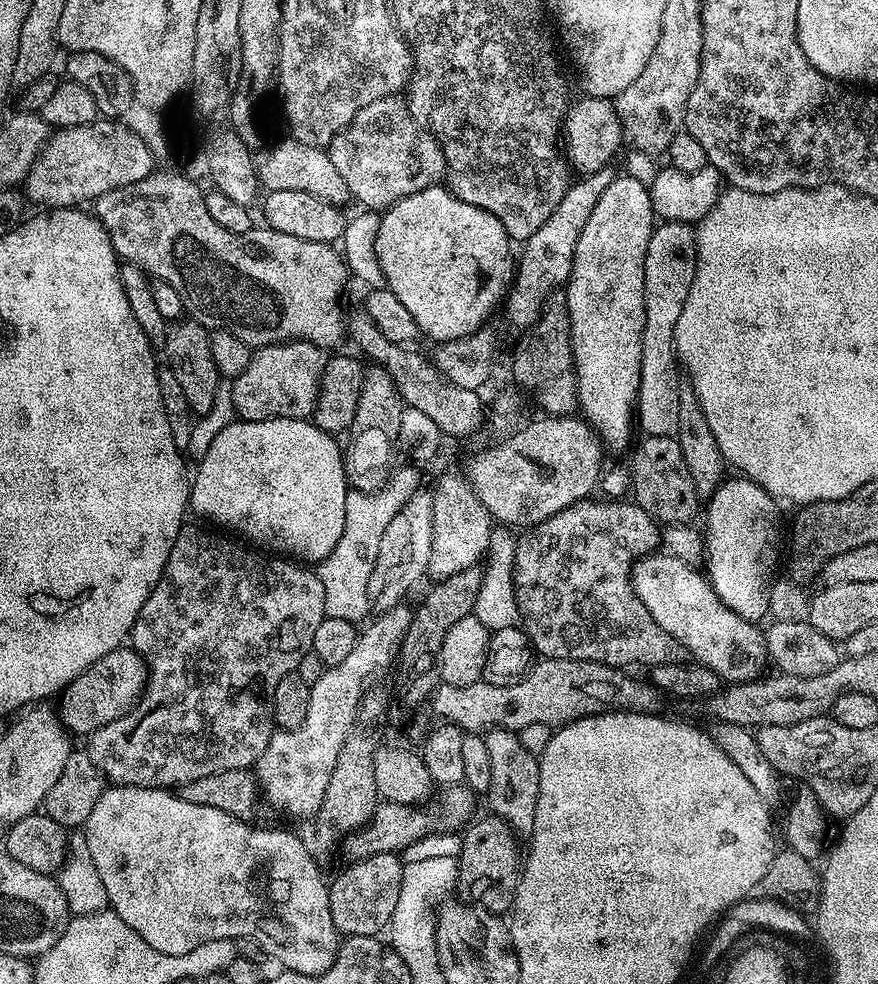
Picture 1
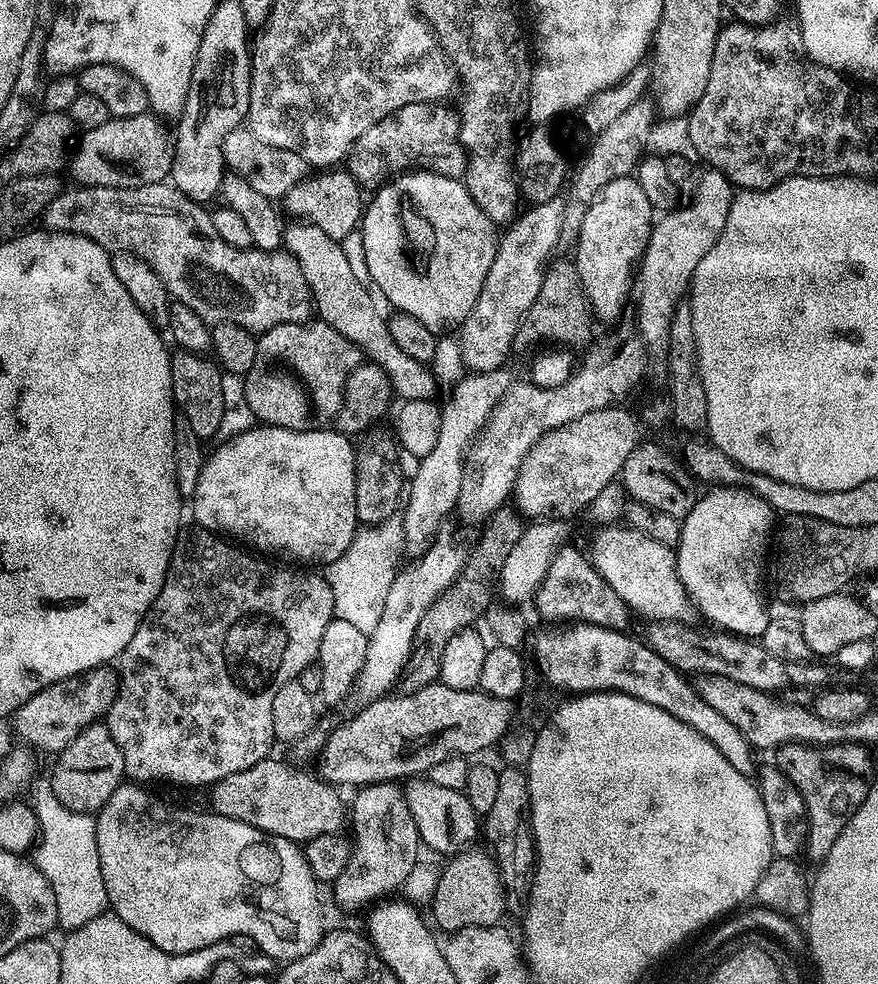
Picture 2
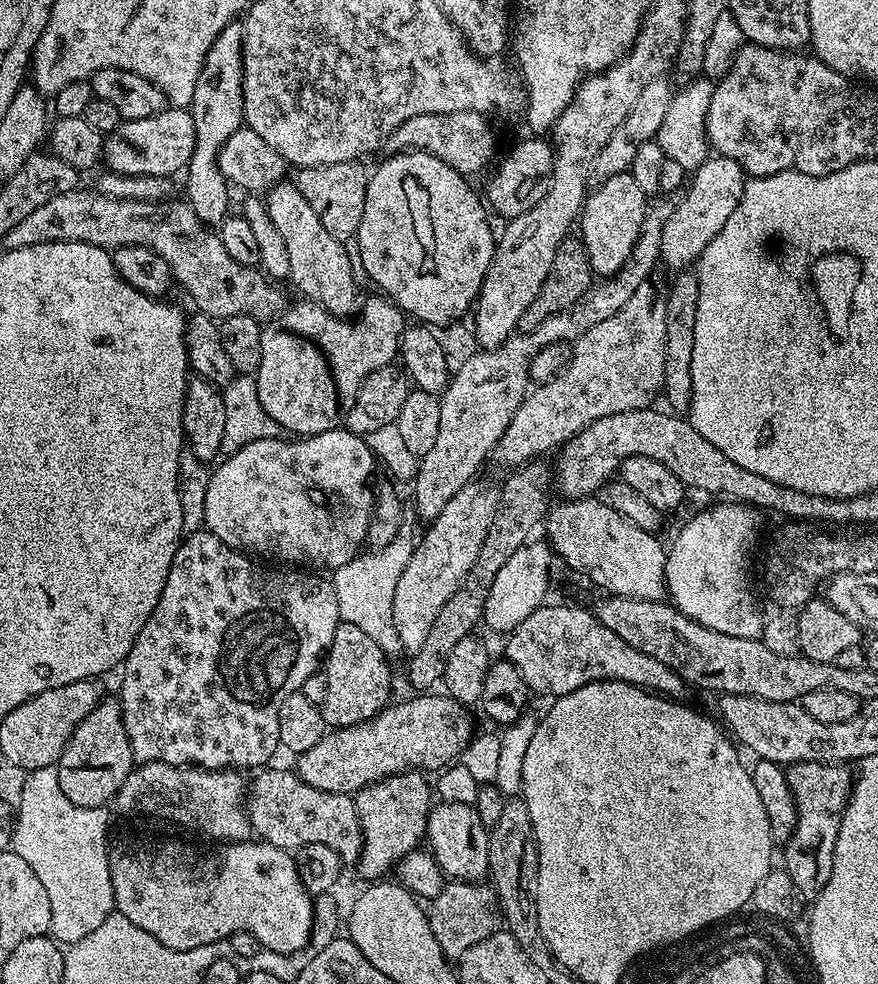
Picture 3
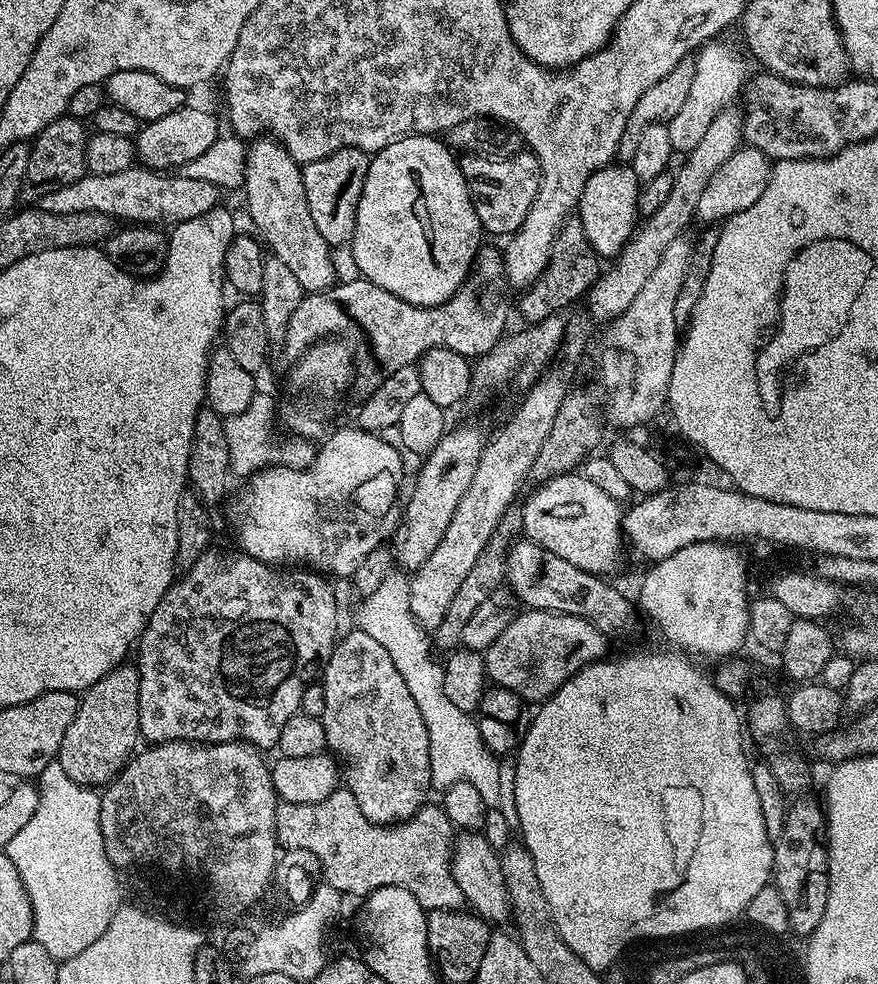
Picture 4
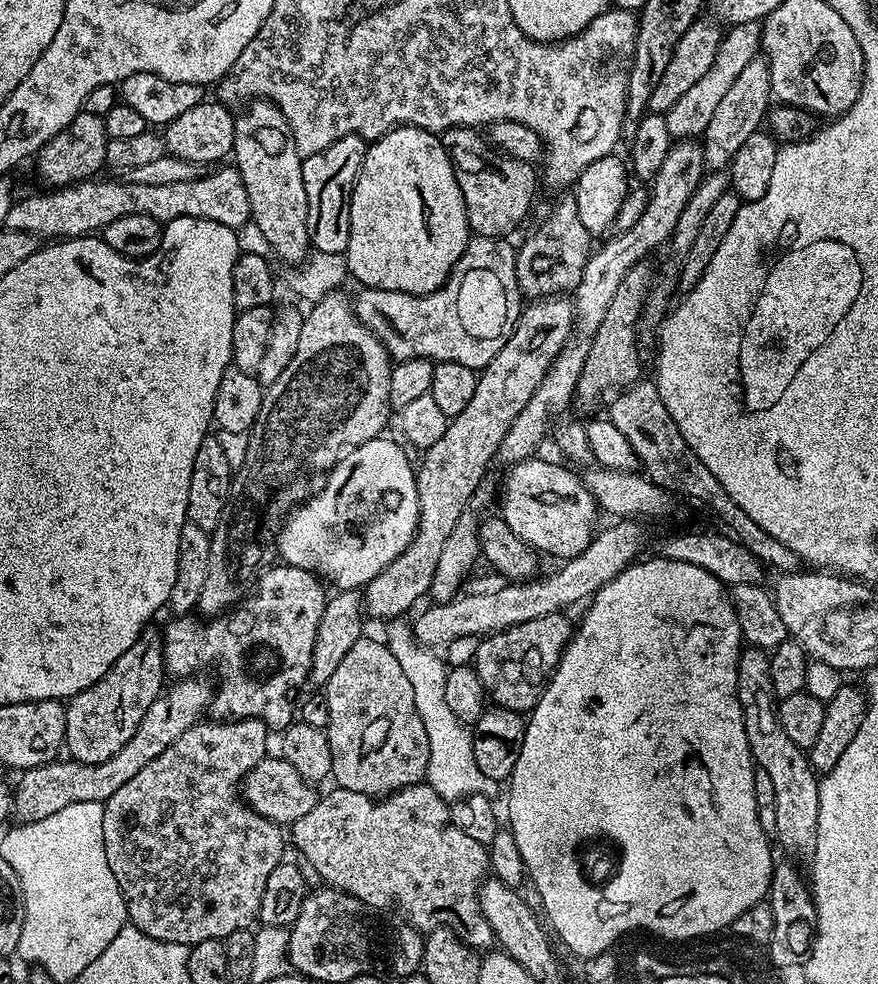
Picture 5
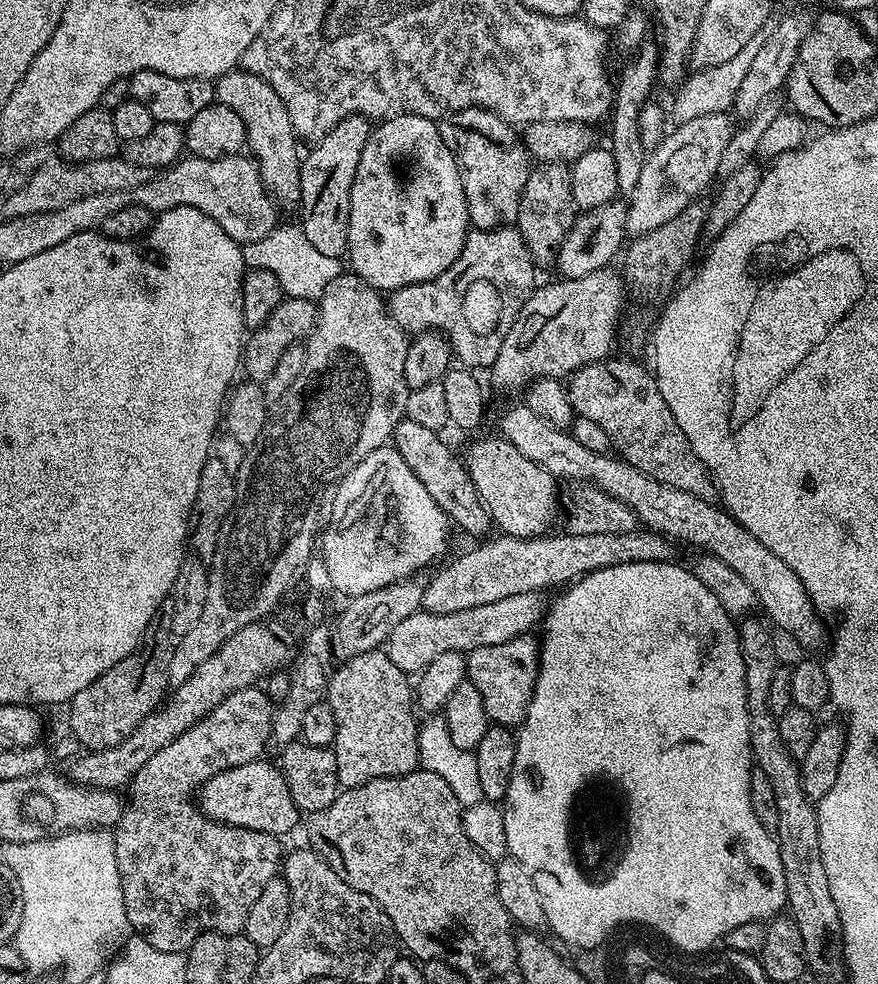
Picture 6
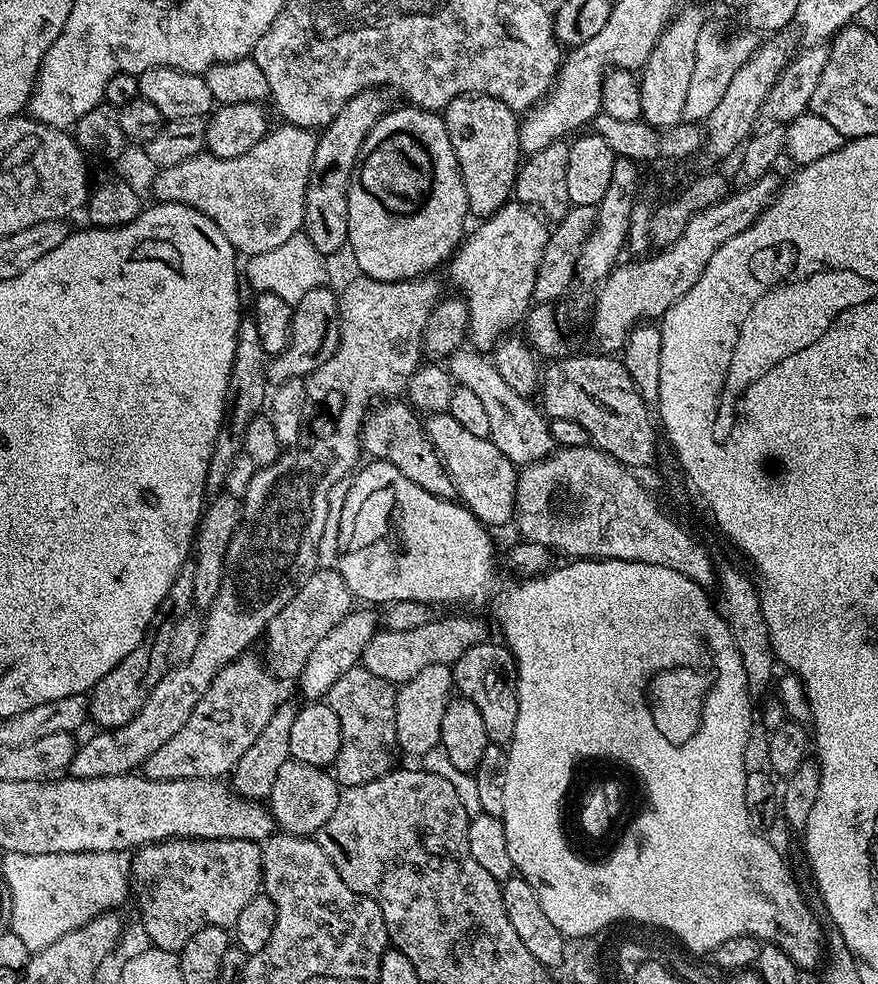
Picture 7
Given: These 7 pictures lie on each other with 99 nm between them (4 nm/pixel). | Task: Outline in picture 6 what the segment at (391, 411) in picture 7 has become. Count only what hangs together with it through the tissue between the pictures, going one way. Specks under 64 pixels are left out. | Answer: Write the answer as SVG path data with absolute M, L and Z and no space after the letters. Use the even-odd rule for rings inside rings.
M406 418L394 430L391 443L398 450L398 454L402 454L402 462L406 462L410 470L414 470L414 478L418 478L422 486L426 486L426 494L430 494L430 498L438 502L438 506L455 527L457 524L462 531L469 532L472 536L480 536L476 538L487 537L494 528L490 514L482 498L478 498L478 490L474 490L463 459L452 453L451 446L443 440L444 438L441 433Z

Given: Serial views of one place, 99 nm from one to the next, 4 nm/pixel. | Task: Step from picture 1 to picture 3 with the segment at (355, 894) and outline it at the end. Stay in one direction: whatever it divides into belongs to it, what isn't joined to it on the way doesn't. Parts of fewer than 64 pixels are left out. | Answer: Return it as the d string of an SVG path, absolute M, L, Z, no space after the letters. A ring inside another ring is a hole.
M420 770L399 772L384 780L366 786L355 793L356 813L364 832L364 848L356 861L355 871L360 871L364 882L376 882L387 877L406 854L421 847L428 831L428 814L434 804L434 792L425 773Z

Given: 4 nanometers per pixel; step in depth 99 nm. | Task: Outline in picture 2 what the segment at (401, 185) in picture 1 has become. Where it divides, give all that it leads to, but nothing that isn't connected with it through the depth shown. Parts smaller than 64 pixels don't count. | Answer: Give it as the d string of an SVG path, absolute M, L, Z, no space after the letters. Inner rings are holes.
M414 102L382 118L382 122L374 122L374 126L370 126L370 130L366 130L366 134L362 134L358 142L354 142L346 157L346 170L356 179L361 189L375 190L389 180L419 168L460 180L468 165L468 153L464 151L464 143L460 141L460 117L446 105L444 102Z

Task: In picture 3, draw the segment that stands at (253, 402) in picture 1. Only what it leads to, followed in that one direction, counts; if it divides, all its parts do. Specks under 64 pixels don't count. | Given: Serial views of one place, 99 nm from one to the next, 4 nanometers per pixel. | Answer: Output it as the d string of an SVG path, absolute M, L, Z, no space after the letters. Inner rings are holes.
M379 298L372 304L372 312L364 317L348 319L335 316L322 306L311 302L299 302L291 308L285 307L275 318L263 325L262 342L265 344L262 362L254 373L257 382L258 399L266 414L278 424L281 430L296 438L326 434L326 430L341 427L342 413L347 414L354 406L354 398L362 382L380 368L389 367L397 359L400 339L406 327L405 313L387 299ZM300 344L317 344L324 355L324 368L316 364L316 356Z

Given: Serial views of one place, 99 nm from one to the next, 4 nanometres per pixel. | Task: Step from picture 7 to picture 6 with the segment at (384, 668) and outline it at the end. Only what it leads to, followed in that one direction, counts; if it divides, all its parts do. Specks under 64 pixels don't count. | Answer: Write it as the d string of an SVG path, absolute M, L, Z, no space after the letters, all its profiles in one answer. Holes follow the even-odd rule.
M539 592L510 594L508 598L498 598L496 602L486 602L484 606L470 606L452 614L430 614L426 611L410 614L394 626L386 641L386 651L390 662L398 670L409 674L419 674L438 654L458 651L473 652L482 646L498 646L510 642L510 638L531 633L532 627L539 625L546 611L546 600Z

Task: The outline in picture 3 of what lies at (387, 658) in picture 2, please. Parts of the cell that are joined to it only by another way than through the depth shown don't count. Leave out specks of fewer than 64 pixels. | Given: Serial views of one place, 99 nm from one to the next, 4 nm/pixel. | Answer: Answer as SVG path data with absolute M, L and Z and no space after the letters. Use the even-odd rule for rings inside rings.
M479 482L467 484L450 498L450 502L446 502L442 514L430 521L425 532L423 529L414 554L410 562L406 562L406 570L402 570L402 578L398 578L398 587L394 590L396 630L405 653L422 650L422 642L426 642L426 634L430 634L438 610L454 598L454 590L458 590L466 574L470 574L470 566L474 566L474 558L478 558L478 550L482 550L490 518L499 501L500 493L495 487Z

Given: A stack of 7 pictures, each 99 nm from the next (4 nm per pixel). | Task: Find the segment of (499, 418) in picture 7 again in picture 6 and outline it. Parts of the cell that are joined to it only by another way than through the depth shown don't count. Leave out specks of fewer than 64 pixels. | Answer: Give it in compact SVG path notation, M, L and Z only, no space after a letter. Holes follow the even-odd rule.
M523 402L510 405L501 414L498 432L503 439L510 441L514 450L518 450L518 454L526 454L526 458L530 458L530 462L538 462L538 466L545 468L551 476L555 476L561 481L568 480L564 482L592 484L598 490L610 494L610 498L625 504L645 529L661 532L665 538L672 542L681 540L684 544L693 544L694 547L700 548L696 550L701 553L722 558L722 562L726 566L730 566L730 570L734 570L734 574L739 574L749 584L750 590L754 590L757 605L762 609L762 612L764 608L765 614L763 613L763 615L777 629L780 627L782 631L789 632L802 647L816 648L823 640L825 643L825 621L814 611L812 600L808 596L808 591L802 586L798 574L794 574L790 570L790 566L786 566L786 562L782 562L782 558L778 558L778 554L774 554L774 550L766 550L766 546L762 546L762 542L758 542L758 538L754 538L754 534L750 534L750 530L743 528L719 503L703 500L694 494L686 494L686 490L674 490L674 486L666 486L662 482L642 474L642 470L630 466L620 459L619 455L589 450L588 447L582 446L582 442L578 442L572 437L571 431L554 426L546 418L538 418L538 414L534 414L534 410L530 410Z

